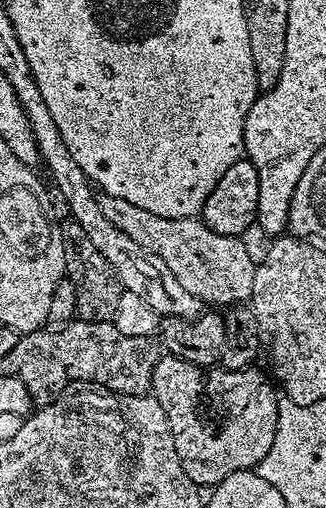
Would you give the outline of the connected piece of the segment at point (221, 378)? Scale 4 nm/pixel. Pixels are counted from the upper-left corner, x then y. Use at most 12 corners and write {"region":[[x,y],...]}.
{"region":[[159,357],[150,390],[200,488],[254,470],[280,394],[258,368]]}

